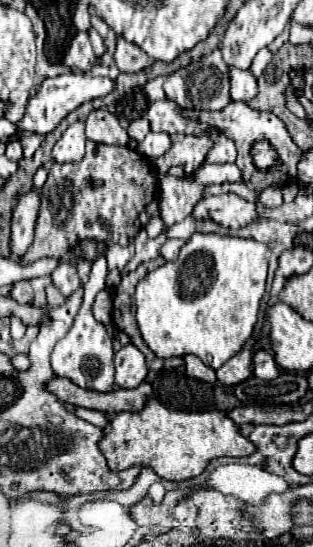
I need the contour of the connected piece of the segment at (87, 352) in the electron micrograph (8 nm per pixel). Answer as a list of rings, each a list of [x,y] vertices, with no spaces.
[[[98,257],[92,263],[90,279],[84,285],[84,303],[80,313],[74,319],[74,325],[66,333],[64,339],[60,339],[52,351],[52,369],[58,377],[66,377],[72,383],[76,383],[82,389],[92,389],[92,391],[102,391],[108,393],[114,389],[114,363],[112,363],[112,337],[104,329],[102,323],[98,323],[92,315],[92,303],[98,291],[106,287],[106,257]]]

